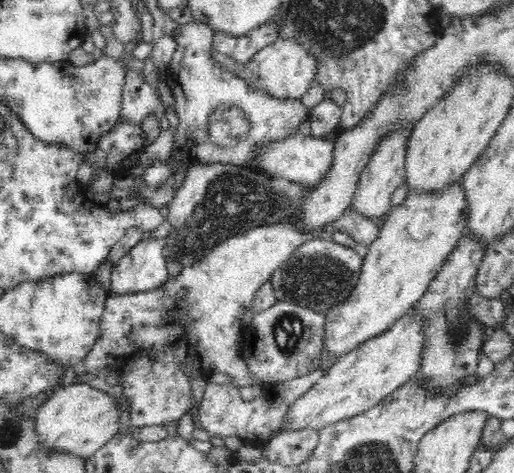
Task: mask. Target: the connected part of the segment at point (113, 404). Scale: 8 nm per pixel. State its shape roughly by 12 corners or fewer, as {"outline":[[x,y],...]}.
{"outline":[[86,383],[39,407],[45,448],[85,457],[122,432],[132,406]]}

